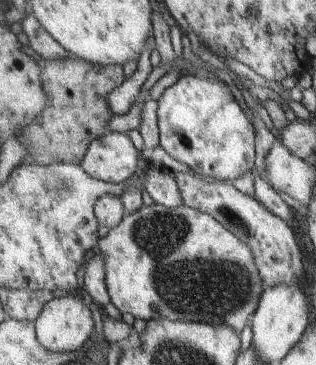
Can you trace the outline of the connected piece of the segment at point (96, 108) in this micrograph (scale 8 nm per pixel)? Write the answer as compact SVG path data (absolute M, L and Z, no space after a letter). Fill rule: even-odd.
M71 55L71 58L63 60L47 59L41 66L41 74L45 94L49 96L49 104L43 110L43 114L37 116L31 126L21 130L16 138L27 148L27 153L34 158L35 164L50 165L57 162L80 164L90 144L108 132L107 124L113 118L113 112L107 104L107 98L117 86L125 82L125 70L122 65L99 66Z

